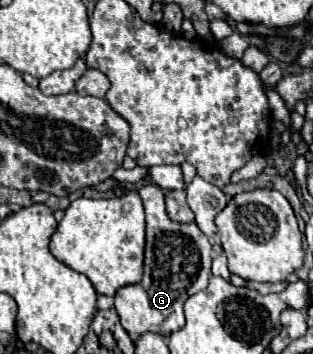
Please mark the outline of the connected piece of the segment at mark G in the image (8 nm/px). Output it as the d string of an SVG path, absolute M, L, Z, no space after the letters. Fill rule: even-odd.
M155 184L139 188L147 216L147 244L145 244L145 276L135 286L123 286L115 294L115 308L121 326L129 336L139 338L147 332L169 336L185 326L183 304L191 294L207 288L211 276L211 244L195 224L173 222L165 212L163 190Z

